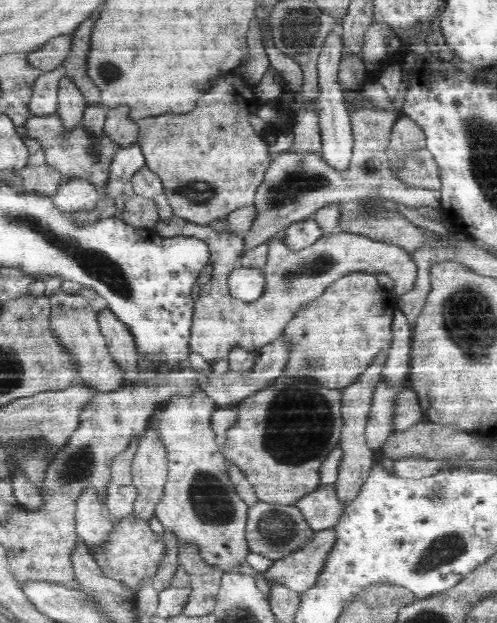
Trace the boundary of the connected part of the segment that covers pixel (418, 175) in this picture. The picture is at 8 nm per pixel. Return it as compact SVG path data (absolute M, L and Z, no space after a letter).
M428 150L411 157L407 161L407 169L401 171L396 177L411 186L432 190L440 190L442 187L439 163Z

